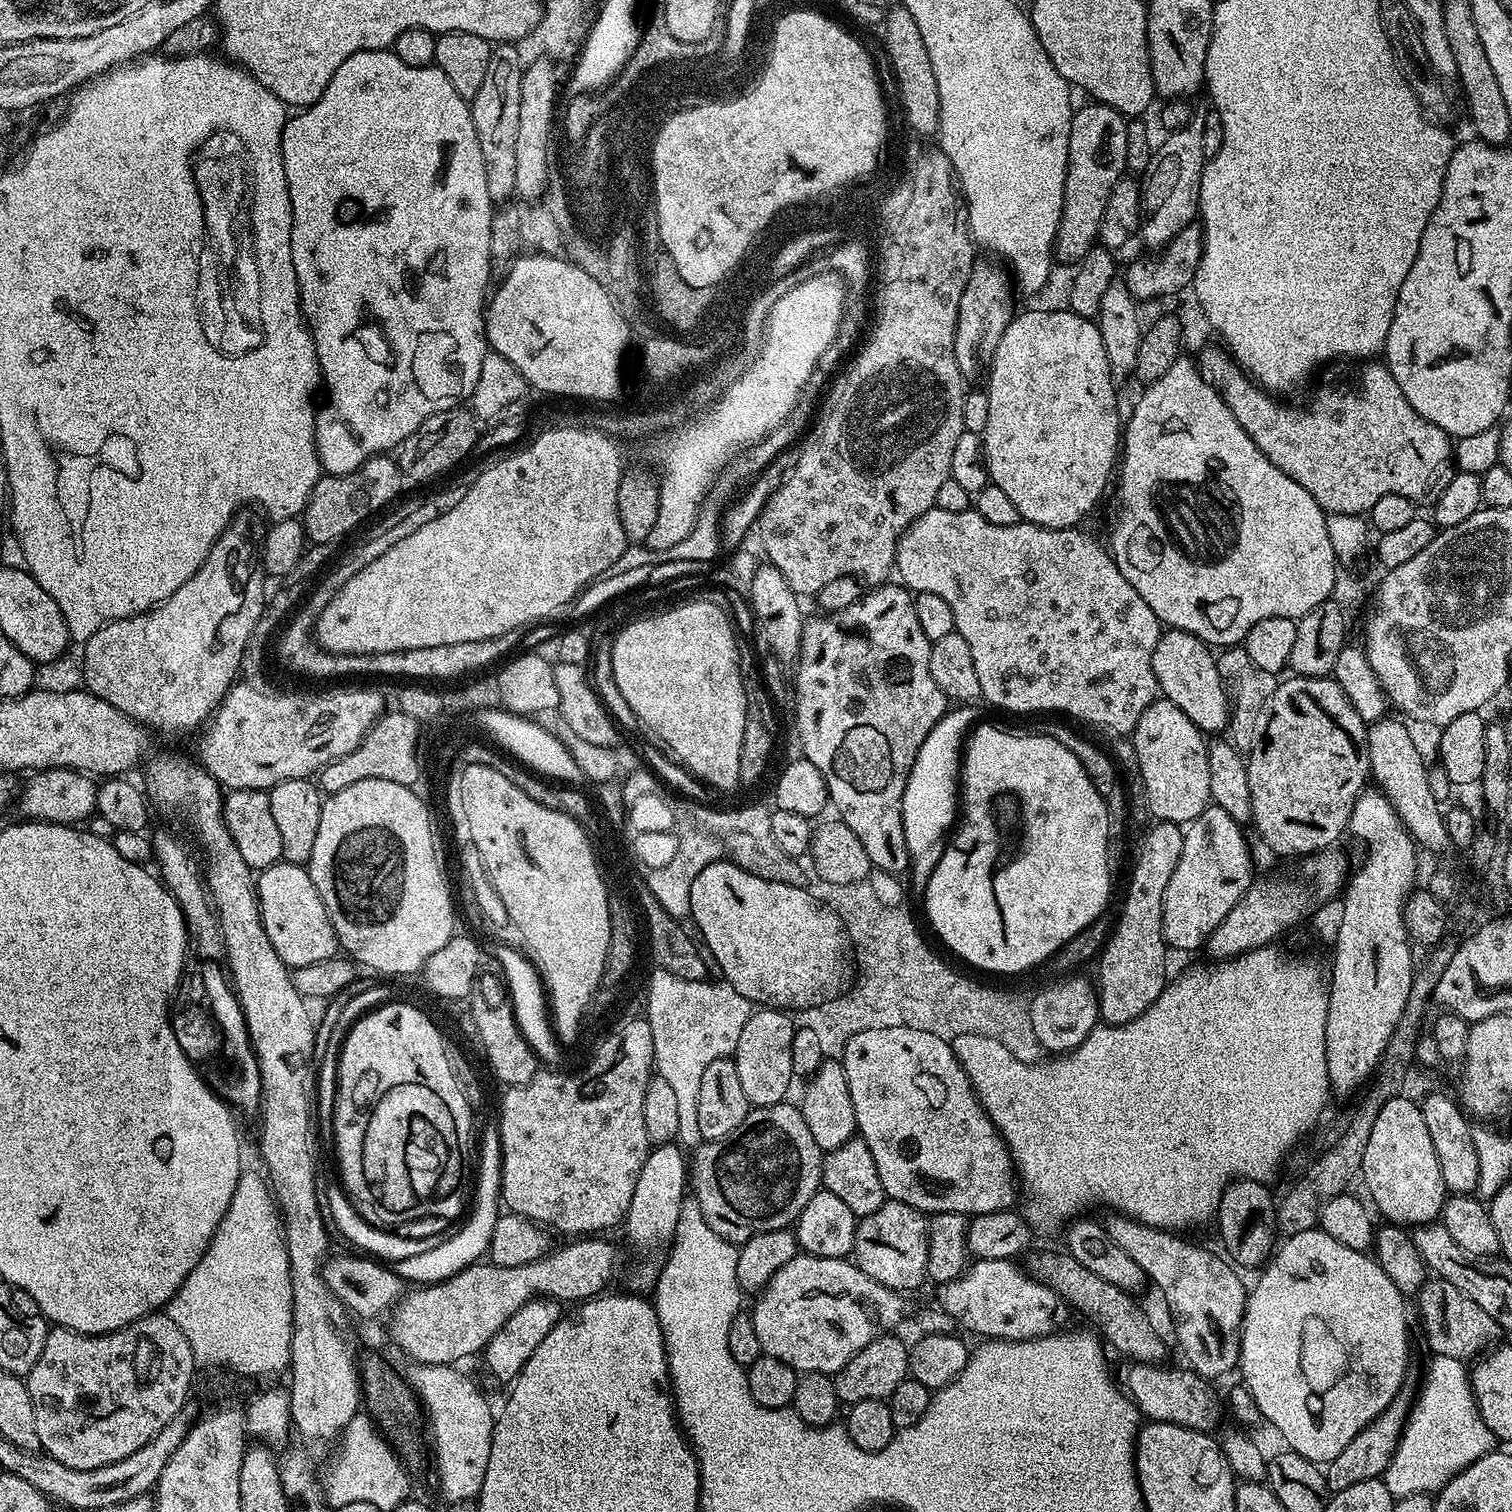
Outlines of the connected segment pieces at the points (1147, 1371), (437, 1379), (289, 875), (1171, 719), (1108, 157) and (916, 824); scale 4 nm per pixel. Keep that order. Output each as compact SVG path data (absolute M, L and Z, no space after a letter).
M1132 1362L1118 1380L1125 1392L1132 1397L1141 1417L1149 1421L1170 1422L1178 1426L1193 1428L1199 1432L1211 1433L1212 1427L1220 1420L1222 1404L1216 1401L1216 1392L1205 1377L1187 1367L1160 1368L1159 1363L1141 1364Z
M419 1362L409 1363L408 1372L406 1371L406 1379L413 1392L416 1393L423 1411L426 1413L426 1420L432 1423L432 1448L436 1451L436 1480L440 1483L440 1492L445 1497L445 1501L454 1500L476 1500L482 1490L482 1482L486 1478L486 1466L490 1463L490 1442L492 1441L492 1425L494 1423L494 1412L488 1409L488 1400L482 1393L476 1389L476 1384L464 1372L459 1372L459 1367L451 1364L421 1364Z
M281 862L263 869L256 881L256 893L260 899L260 913L262 924L266 926L266 938L270 938L270 946L278 950L278 958L282 958L282 962L288 965L289 969L295 970L302 966L310 966L314 962L322 962L326 958L337 955L336 931L307 867Z
M1158 698L1138 718L1138 726L1130 733L1132 740L1131 751L1134 753L1135 767L1140 767L1138 779L1145 786L1145 798L1148 804L1148 810L1157 821L1165 824L1178 824L1187 826L1192 823L1202 810L1210 806L1212 795L1210 794L1210 762L1208 761L1209 741L1205 733L1200 731L1174 702Z
M1084 102L1072 113L1070 126L1070 146L1068 147L1068 169L1064 183L1062 198L1062 218L1058 222L1058 234L1054 245L1054 256L1057 261L1065 260L1069 266L1075 265L1097 243L1102 213L1106 211L1106 201L1109 200L1114 186L1119 180L1125 179L1128 163L1126 162L1126 134L1128 120L1118 110L1099 102Z
M962 704L945 712L919 747L918 757L907 780L903 794L903 832L906 834L908 874L912 876L912 884L918 892L928 885L935 866L941 860L945 841L940 838L951 829L954 810L958 808L960 755L969 730L979 721L974 707L972 704Z

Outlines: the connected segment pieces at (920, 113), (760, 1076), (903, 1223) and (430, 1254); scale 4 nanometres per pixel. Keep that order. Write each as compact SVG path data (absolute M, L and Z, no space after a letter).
M892 6L884 13L884 44L882 50L888 56L892 67L894 88L900 91L900 104L904 107L902 116L910 119L913 133L918 137L935 137L940 130L940 103L938 102L938 81L934 79L934 66L930 63L930 53L926 50L926 42L922 42L922 33L918 30L918 22L910 15L910 10Z
M761 1007L753 1011L752 1016L742 1026L742 1035L734 1059L738 1066L738 1078L742 1082L742 1091L746 1093L749 1105L761 1108L779 1104L785 1099L788 1087L794 1083L790 1066L790 1042L794 1042L797 1025L787 1011L779 1008Z
M885 1199L874 1214L859 1217L851 1255L854 1262L874 1282L882 1282L890 1290L909 1294L928 1274L928 1222L925 1213L892 1199Z
M488 1128L485 1130L482 1140L478 1142L478 1174L474 1176L474 1210L462 1228L452 1236L441 1239L438 1246L413 1257L395 1261L394 1271L402 1281L414 1282L416 1286L427 1286L436 1284L438 1281L448 1280L461 1270L477 1263L488 1250L490 1238L493 1237L494 1226L497 1225L497 1218L500 1215L501 1190L501 1162L503 1160L503 1148L497 1129Z

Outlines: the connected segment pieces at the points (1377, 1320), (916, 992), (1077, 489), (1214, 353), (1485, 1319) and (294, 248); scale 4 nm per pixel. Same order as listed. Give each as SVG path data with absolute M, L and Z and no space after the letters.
M1319 1226L1310 1230L1305 1230L1300 1234L1294 1234L1287 1237L1283 1241L1285 1244L1275 1249L1274 1255L1263 1265L1260 1277L1256 1280L1256 1285L1251 1285L1248 1292L1248 1301L1244 1307L1244 1324L1240 1328L1240 1363L1238 1365L1238 1373L1240 1372L1239 1379L1242 1381L1245 1388L1250 1390L1250 1394L1254 1396L1254 1402L1258 1402L1258 1410L1261 1417L1265 1421L1269 1420L1270 1423L1276 1427L1276 1432L1285 1440L1287 1447L1291 1451L1302 1454L1302 1458L1306 1458L1310 1462L1319 1464L1321 1466L1327 1466L1331 1464L1334 1458L1338 1458L1338 1454L1342 1454L1342 1450L1346 1450L1346 1445L1354 1439L1354 1434L1358 1434L1363 1428L1370 1422L1374 1422L1374 1418L1378 1418L1378 1414L1382 1414L1386 1410L1386 1406L1390 1406L1390 1402L1394 1399L1404 1387L1404 1375L1408 1372L1408 1312L1404 1309L1404 1303L1406 1303L1406 1297L1399 1292L1398 1287L1394 1286L1394 1282L1386 1276L1382 1270L1382 1266L1376 1263L1375 1259L1371 1255L1356 1250L1350 1250L1350 1246L1342 1246L1342 1242L1334 1242L1334 1238L1330 1238L1330 1234L1326 1234Z
M814 874L809 877L805 888L812 898L827 905L841 921L859 976L856 982L853 981L852 990L847 989L839 996L820 1003L818 1007L807 1009L805 1013L805 1025L816 1035L825 1056L834 1058L841 1055L846 1042L854 1034L874 1029L908 1028L935 1034L949 1042L968 1033L973 1036L988 1036L1006 1046L1015 1060L1022 1061L1024 1064L1039 1061L1042 1049L1032 1029L1029 995L1014 994L1007 992L1004 988L982 984L954 970L930 948L920 934L910 908L911 901L906 892L900 896L898 904L886 904L878 898L874 890L874 877L870 874L866 879L858 882L835 886Z
M1071 310L1064 312L1024 312L1013 315L1006 326L1006 334L998 338L998 346L992 355L992 363L986 373L986 391L990 398L990 418L986 418L986 430L982 434L984 462L988 466L988 478L1009 496L1018 506L1021 521L1037 524L1039 528L1075 528L1083 516L1088 516L1096 508L1096 503L1105 496L1118 464L1118 453L1122 448L1122 412L1116 405L1117 381L1110 374L1110 362L1106 362L1106 346L1102 346L1100 326L1095 319L1079 316Z
M1223 347L1202 349L1198 355L1198 367L1202 378L1216 388L1234 418L1238 418L1242 430L1250 434L1254 446L1258 446L1258 450L1262 450L1282 474L1294 478L1294 482L1298 482L1298 486L1302 486L1302 490L1306 490L1325 513L1364 516L1371 513L1374 502L1386 498L1386 494L1402 494L1402 498L1410 498L1417 506L1432 506L1451 482L1454 473L1453 437L1434 426L1434 422L1426 422L1426 418L1406 402L1402 386L1394 382L1394 374L1390 374L1383 362L1361 363L1349 380L1322 385L1305 408L1287 408L1279 404L1276 401L1279 399L1261 388Z
M1439 1278L1426 1279L1414 1296L1414 1302L1420 1307L1420 1324L1424 1327L1424 1340L1432 1356L1472 1362L1501 1343L1498 1322L1494 1322L1494 1318L1490 1318L1474 1298L1462 1294L1462 1290L1458 1290L1458 1286L1450 1286L1450 1282Z
M391 50L350 54L334 70L334 78L322 90L322 98L292 115L285 119L282 130L282 162L292 207L290 250L300 291L300 310L316 344L323 391L328 391L328 401L321 403L316 413L316 453L327 475L345 476L363 466L368 457L399 449L400 443L435 412L445 412L471 397L486 351L484 313L490 292L488 275L494 272L490 250L494 205L486 187L486 165L482 163L482 146L478 146L469 101L454 90L440 68L406 66Z

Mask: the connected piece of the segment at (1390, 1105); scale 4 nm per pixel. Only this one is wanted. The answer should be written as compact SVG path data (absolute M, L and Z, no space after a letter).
M1401 1094L1386 1102L1374 1121L1366 1152L1362 1157L1362 1181L1372 1195L1371 1203L1376 1203L1375 1211L1385 1216L1384 1220L1399 1226L1419 1226L1440 1220L1440 1211L1444 1208L1446 1193L1442 1182L1442 1170L1438 1170L1438 1154L1434 1154L1434 1145L1430 1142L1430 1134L1426 1130L1426 1122L1422 1118L1422 1110L1414 1099L1407 1100Z

